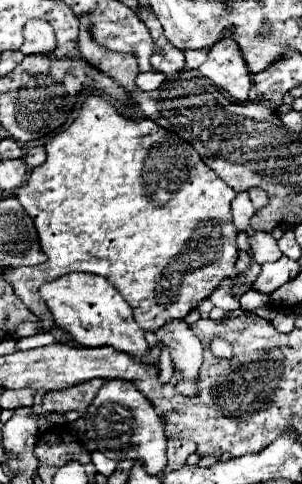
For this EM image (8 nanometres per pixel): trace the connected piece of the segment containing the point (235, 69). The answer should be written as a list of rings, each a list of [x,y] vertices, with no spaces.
[[[221,38],[209,50],[209,58],[199,66],[199,72],[213,80],[215,86],[227,90],[237,102],[245,102],[251,90],[251,74],[237,48],[235,40]]]

